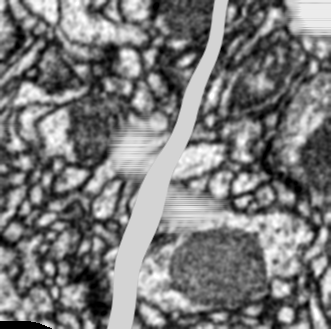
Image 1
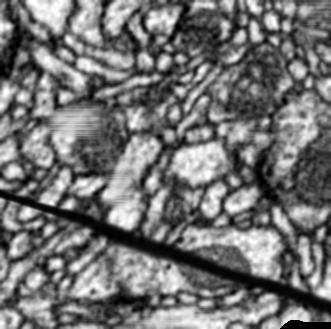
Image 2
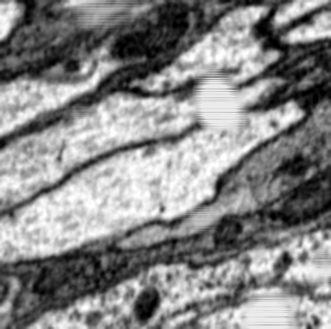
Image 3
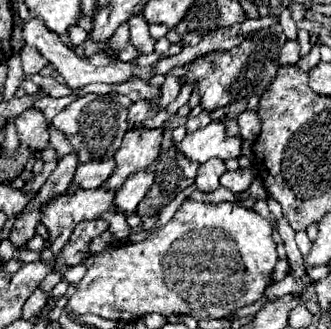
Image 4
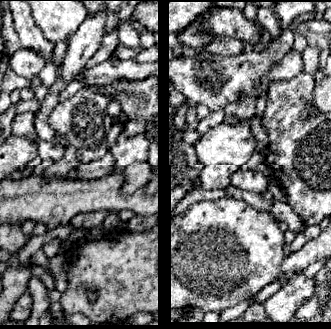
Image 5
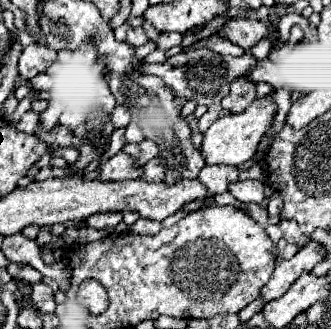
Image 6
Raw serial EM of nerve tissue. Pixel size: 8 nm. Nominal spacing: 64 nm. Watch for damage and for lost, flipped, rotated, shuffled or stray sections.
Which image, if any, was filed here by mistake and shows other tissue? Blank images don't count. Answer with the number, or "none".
3

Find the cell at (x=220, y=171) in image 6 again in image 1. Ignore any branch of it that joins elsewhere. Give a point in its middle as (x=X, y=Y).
(x=219, y=187)

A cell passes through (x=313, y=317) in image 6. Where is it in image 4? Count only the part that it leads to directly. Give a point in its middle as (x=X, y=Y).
(x=301, y=318)

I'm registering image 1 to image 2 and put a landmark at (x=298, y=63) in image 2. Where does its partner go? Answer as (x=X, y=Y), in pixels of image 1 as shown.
(x=316, y=47)

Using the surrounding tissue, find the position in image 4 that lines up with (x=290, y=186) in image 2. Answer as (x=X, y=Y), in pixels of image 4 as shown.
(x=281, y=173)

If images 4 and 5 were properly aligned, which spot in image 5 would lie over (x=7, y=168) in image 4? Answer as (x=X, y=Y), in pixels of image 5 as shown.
(x=0, y=165)

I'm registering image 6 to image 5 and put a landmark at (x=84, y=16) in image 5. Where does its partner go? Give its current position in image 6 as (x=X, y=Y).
(x=92, y=16)

